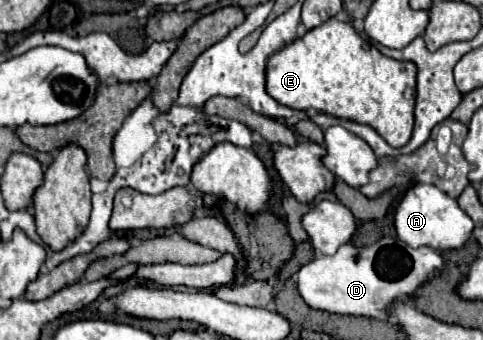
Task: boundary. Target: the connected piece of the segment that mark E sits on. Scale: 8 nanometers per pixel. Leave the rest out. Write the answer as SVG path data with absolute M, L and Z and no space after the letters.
M336 17L328 19L324 25L310 29L300 39L292 41L278 53L274 53L268 61L266 85L268 93L286 107L292 109L316 109L326 115L334 115L340 119L350 119L356 123L370 125L380 133L380 137L392 147L404 147L414 129L414 99L416 99L416 65L412 61L396 61L382 55L374 45L368 51L362 49L364 39L358 31Z

